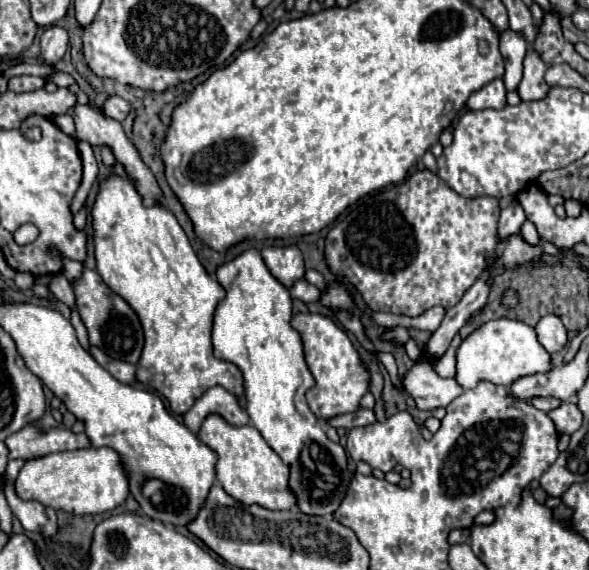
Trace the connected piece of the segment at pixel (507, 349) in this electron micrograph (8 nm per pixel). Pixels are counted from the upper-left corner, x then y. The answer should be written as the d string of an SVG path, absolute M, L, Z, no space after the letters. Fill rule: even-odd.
M492 319L472 331L456 349L456 381L464 389L476 387L478 381L490 381L496 385L512 385L516 379L548 371L550 355L540 347L536 333L530 325L514 319Z

